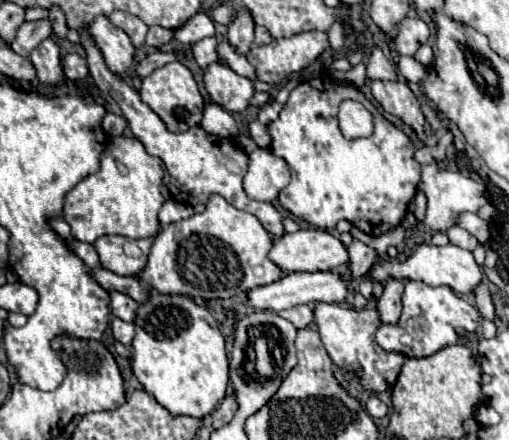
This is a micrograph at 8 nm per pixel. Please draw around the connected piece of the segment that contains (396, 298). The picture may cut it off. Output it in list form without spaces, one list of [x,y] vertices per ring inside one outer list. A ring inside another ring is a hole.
[[[388,279],[384,285],[384,293],[378,299],[378,313],[382,323],[398,323],[402,313],[402,291],[404,283],[398,279]]]

